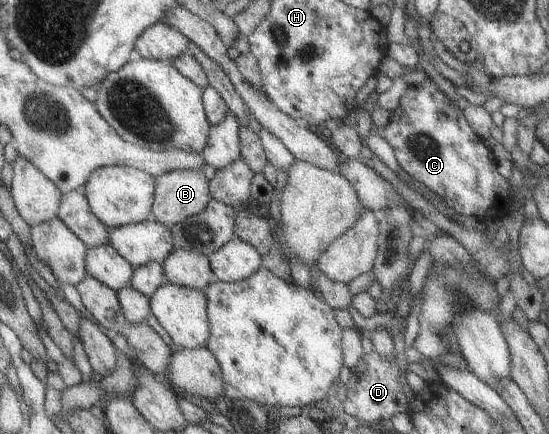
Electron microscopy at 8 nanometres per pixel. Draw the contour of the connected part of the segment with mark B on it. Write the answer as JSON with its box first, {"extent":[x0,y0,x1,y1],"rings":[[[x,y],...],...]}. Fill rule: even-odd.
{"extent":[148,169,210,229],"rings":[[[201,169],[173,170],[154,178],[154,200],[148,219],[171,229],[184,219],[203,211],[210,200],[210,185]]]}

